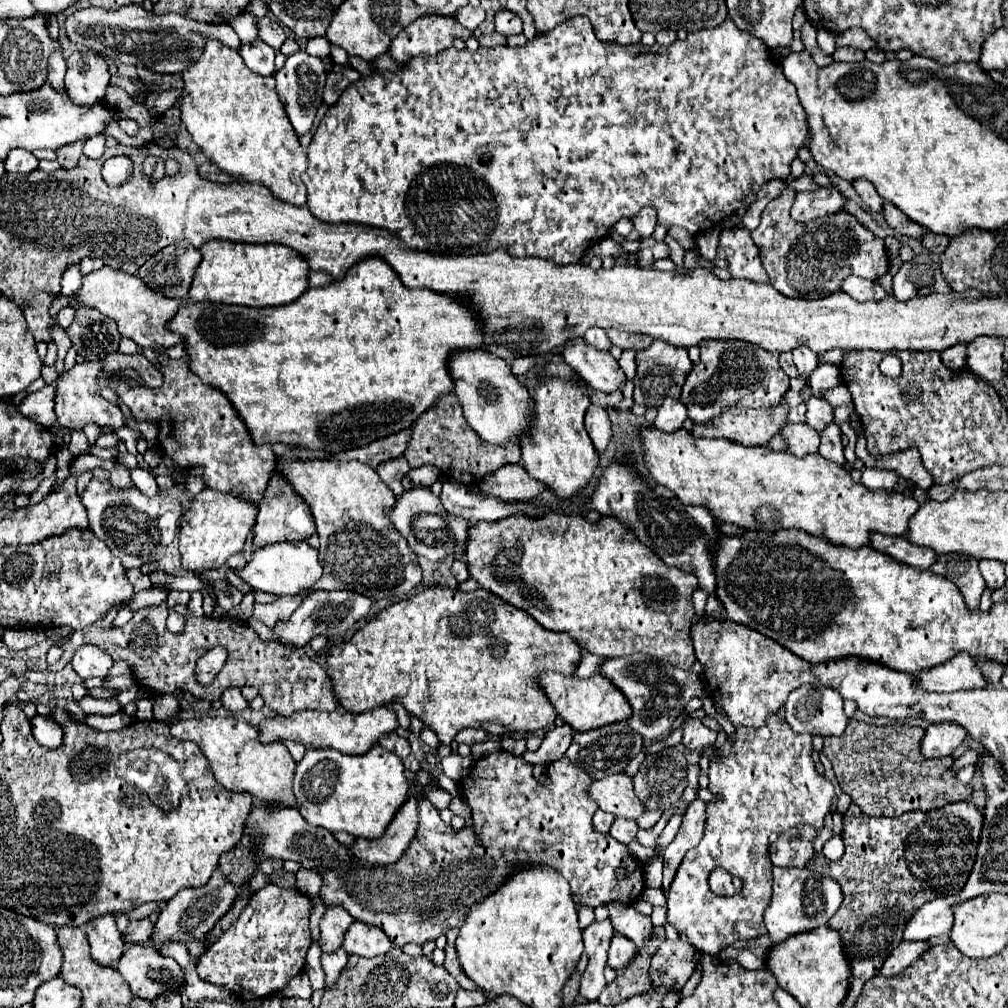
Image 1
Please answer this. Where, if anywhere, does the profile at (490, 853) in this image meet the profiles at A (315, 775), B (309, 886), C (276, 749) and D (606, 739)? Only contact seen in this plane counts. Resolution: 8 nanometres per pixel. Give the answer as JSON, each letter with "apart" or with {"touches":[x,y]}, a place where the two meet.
{"A":{"touches":[310,824]},"B":{"touches":[316,873]},"C":{"touches":[288,806]},"D":{"touches":[577,767]}}

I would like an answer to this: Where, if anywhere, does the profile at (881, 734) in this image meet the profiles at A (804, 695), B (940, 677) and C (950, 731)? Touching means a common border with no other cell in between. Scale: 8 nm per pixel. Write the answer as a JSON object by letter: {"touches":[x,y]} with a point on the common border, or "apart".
{"A":{"touches":[841,733]},"B":"apart","C":{"touches":[925,757]}}

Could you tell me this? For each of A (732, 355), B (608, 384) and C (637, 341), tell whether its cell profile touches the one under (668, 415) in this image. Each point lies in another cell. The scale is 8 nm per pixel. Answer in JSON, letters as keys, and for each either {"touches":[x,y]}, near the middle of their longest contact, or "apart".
{"A":{"touches":[685,406]},"B":"apart","C":"apart"}

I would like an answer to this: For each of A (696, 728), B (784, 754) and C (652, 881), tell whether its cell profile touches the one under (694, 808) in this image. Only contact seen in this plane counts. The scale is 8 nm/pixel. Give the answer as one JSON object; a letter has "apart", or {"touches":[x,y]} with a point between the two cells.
{"A":"apart","B":{"touches":[690,848]},"C":{"touches":[662,868]}}

